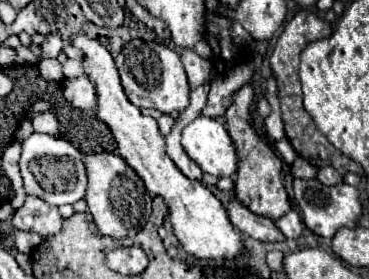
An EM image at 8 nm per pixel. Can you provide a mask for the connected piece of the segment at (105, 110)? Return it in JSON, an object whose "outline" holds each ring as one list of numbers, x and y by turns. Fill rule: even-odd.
{"outline":[[79,32,71,38,71,44,83,52,83,68,85,76,89,76,97,90,97,118,109,126,117,140,117,150,125,158,125,162,143,178,145,188,153,196,163,196,169,206,169,218,175,230,175,236,183,244,183,248,195,258,233,258,243,250,243,234,231,226,225,206,199,182,185,178,173,160,165,152,165,138,159,132,157,120,141,114,137,106,125,98,121,90,121,80,117,78,115,60,109,50,87,34]]}

